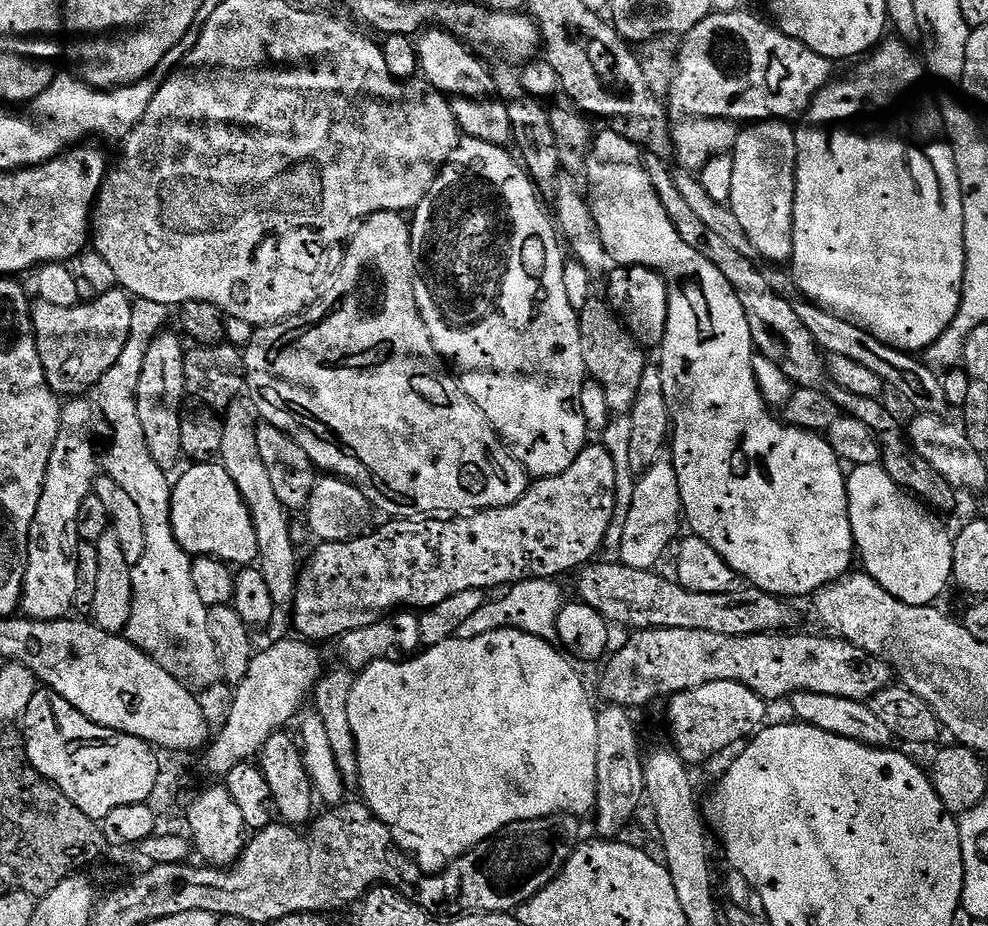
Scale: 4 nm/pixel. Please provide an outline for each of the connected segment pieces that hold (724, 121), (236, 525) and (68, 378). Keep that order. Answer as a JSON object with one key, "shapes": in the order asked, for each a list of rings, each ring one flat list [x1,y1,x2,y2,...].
{"shapes":[[[713,11,712,15,698,22,698,26,683,33,680,40,680,51,676,53,676,67,672,73,672,85,668,87,666,105,675,148,674,160,689,173,699,173,710,157,727,153,735,145,738,135,736,124,744,126,749,122,773,118,799,117,807,112,814,97,833,79,833,61,790,38,767,19,759,20,744,11]],[[196,462,188,467,172,487,171,524,179,545,193,557,210,556,232,566,253,565,259,559,258,536,229,472,219,462]],[[117,286,99,293,87,304,81,302,72,308,53,306,37,299,32,305,32,325,42,358,42,370,52,391,61,398,80,398,91,393,96,383,118,362,130,338,130,314,133,297]]]}

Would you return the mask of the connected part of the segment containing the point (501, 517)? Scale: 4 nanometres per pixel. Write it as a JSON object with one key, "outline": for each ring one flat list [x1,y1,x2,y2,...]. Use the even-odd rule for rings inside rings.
{"outline":[[592,442,574,458,570,470,562,470,557,476,533,479,522,498,505,508,456,514,451,518,392,518,377,532,369,531,354,540,317,543,316,553,298,572,294,597,296,613,292,616,292,624,309,642,335,641,350,630,374,626,374,622,403,609,400,608,403,604,408,610,425,610,471,588,503,589,519,584,521,580,560,578,563,572,575,573,597,559,596,551,604,548,604,539,614,517,614,458,604,449,603,443]]}

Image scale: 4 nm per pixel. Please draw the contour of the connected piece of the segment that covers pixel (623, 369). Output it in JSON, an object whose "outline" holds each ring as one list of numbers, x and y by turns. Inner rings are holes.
{"outline":[[593,296,588,299,579,314,585,373,601,384,612,414,631,413,638,398,638,386,642,386,642,374,646,367,645,349,641,348,640,343,629,334,603,297]]}

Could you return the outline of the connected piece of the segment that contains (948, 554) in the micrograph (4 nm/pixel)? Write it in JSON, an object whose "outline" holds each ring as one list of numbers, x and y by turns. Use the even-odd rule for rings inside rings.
{"outline":[[880,464,855,466,847,473,848,513,863,571,894,598,926,608,947,590,952,580,953,537,932,521,933,513,915,496,899,488]]}

